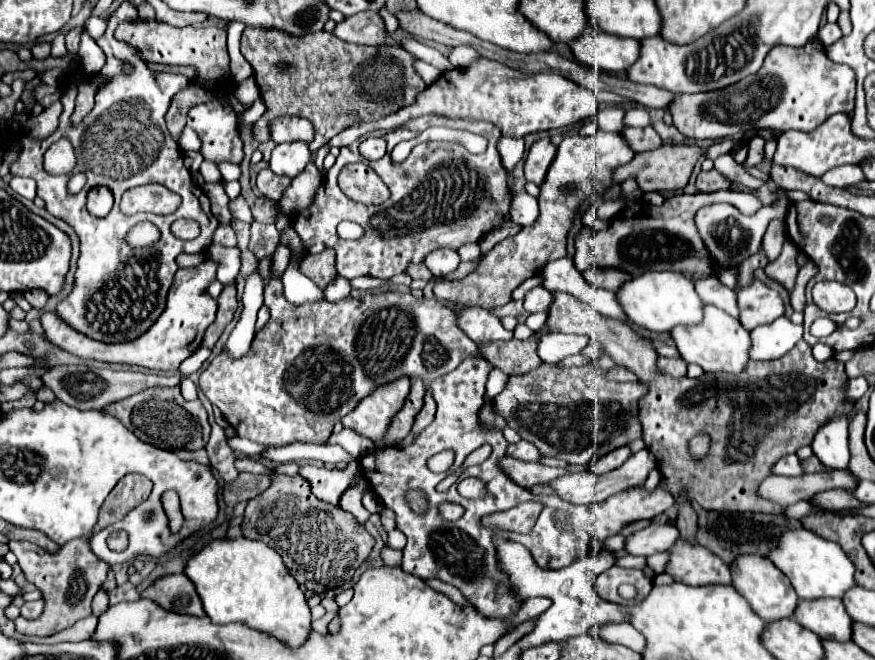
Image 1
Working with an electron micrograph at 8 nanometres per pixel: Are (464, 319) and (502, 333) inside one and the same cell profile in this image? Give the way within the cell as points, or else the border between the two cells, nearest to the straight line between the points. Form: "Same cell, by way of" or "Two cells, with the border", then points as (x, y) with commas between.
Same cell, by way of (484, 317)

